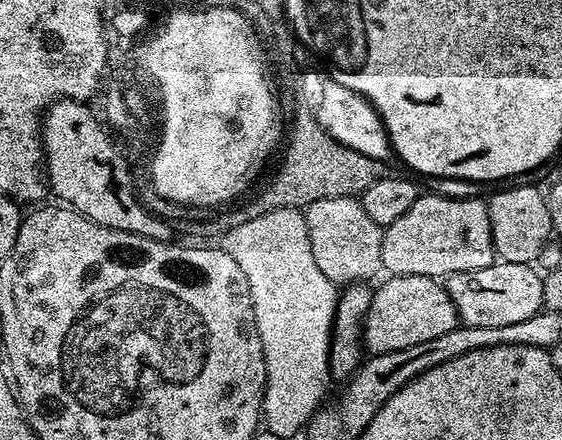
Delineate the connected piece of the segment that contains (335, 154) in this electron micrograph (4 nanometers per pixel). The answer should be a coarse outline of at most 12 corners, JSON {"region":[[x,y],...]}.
{"region":[[314,117],[291,121],[277,185],[229,221],[360,198],[387,169]]}

